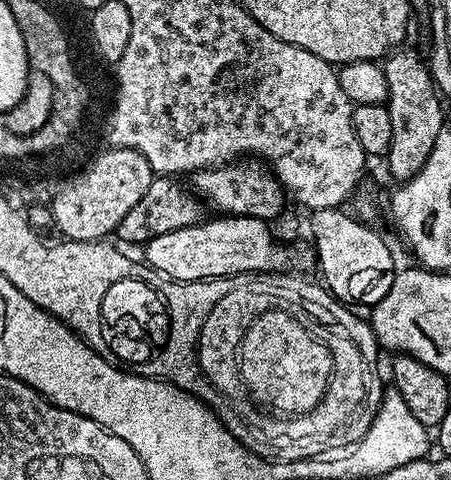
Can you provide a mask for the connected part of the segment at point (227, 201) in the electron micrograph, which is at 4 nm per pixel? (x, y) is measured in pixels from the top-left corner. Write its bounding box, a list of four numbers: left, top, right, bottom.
[192,162,288,222]

